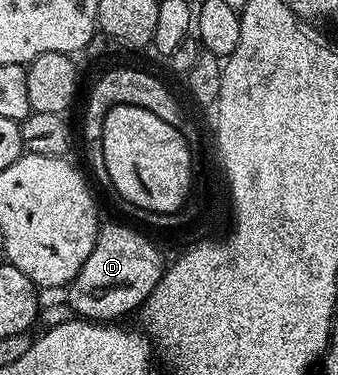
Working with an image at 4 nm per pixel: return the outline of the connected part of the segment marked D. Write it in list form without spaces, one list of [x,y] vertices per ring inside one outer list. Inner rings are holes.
[[[103,222],[98,228],[98,236],[92,245],[92,253],[88,253],[88,261],[80,265],[80,273],[65,288],[64,299],[69,303],[70,310],[75,316],[87,321],[118,321],[121,315],[126,315],[129,311],[137,312],[141,308],[143,301],[156,289],[164,270],[162,255],[141,235],[138,231],[133,231],[130,227],[125,227],[122,223]]]

